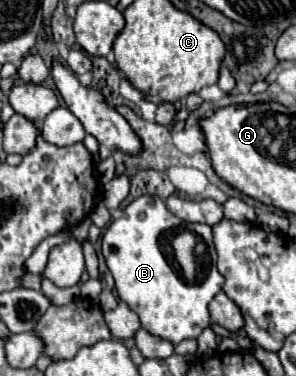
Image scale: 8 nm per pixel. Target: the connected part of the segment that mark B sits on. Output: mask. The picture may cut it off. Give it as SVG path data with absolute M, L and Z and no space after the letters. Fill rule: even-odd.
M145 195L131 201L123 209L123 215L111 221L101 237L103 259L115 279L119 299L139 315L143 329L175 345L183 339L199 337L199 333L209 327L207 305L221 291L225 281L217 269L211 269L201 283L187 283L179 273L173 271L159 241L163 233L181 225L183 221L175 217L159 197Z

